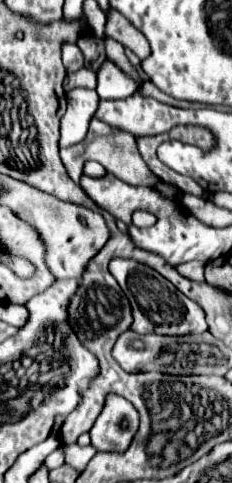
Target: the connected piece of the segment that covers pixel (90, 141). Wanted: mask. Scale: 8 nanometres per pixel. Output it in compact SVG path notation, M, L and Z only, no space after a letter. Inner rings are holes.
M92 119L90 121L90 129L88 129L88 135L78 143L78 145L66 148L64 151L60 151L61 160L66 167L68 175L76 183L79 182L81 175L83 174L84 163L88 159L92 161L98 161L100 165L104 165L112 175L116 175L118 179L130 183L130 185L146 185L146 187L152 187L152 183L160 181L150 169L148 165L144 163L144 159L140 157L140 151L134 143L134 137L130 133L124 133L124 131L114 131L112 127L106 127L102 125L102 121L96 121Z

